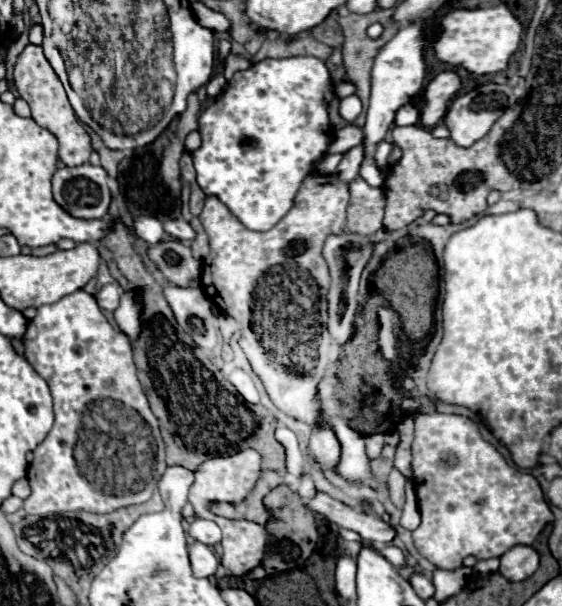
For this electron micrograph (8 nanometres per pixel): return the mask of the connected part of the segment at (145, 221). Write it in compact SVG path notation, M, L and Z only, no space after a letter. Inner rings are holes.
M140 215L140 217L134 221L134 229L136 229L136 233L138 233L148 245L156 245L156 243L160 243L162 237L164 237L162 223L160 223L156 217L150 217L150 215Z

